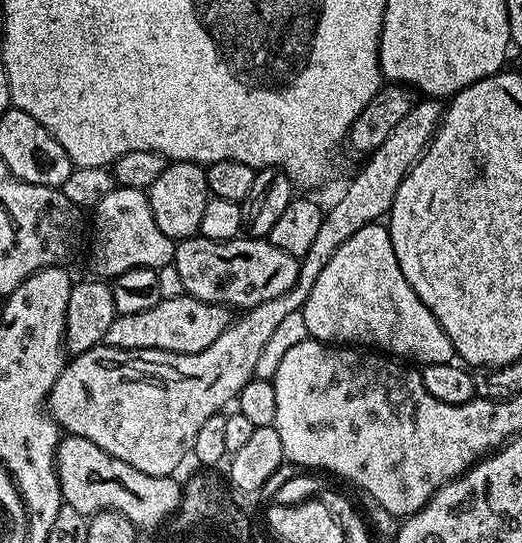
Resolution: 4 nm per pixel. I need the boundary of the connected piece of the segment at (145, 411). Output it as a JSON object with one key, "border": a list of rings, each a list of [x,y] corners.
{"border":[[[422,98],[416,100],[409,115],[393,127],[385,143],[377,147],[366,158],[367,161],[359,169],[359,174],[347,185],[347,190],[339,197],[339,202],[332,209],[328,208],[323,215],[321,228],[309,252],[299,261],[297,283],[289,287],[285,295],[277,295],[277,299],[266,301],[246,310],[240,319],[232,320],[227,329],[217,335],[217,339],[205,351],[196,353],[170,353],[160,349],[118,349],[106,343],[100,343],[85,351],[83,354],[72,356],[64,364],[57,383],[51,388],[49,398],[49,412],[51,418],[60,430],[66,431],[72,437],[84,437],[89,443],[97,443],[101,451],[121,459],[121,463],[129,463],[129,467],[137,467],[137,471],[145,471],[145,475],[170,477],[175,468],[182,463],[194,450],[197,431],[214,413],[226,410],[227,404],[234,402],[239,396],[241,387],[249,383],[255,376],[257,359],[261,359],[261,351],[265,351],[265,343],[269,343],[273,331],[283,322],[285,315],[300,312],[303,304],[309,299],[309,291],[313,291],[313,283],[317,283],[317,275],[321,275],[321,267],[333,259],[333,251],[354,235],[361,231],[361,227],[378,222],[386,218],[391,212],[391,204],[397,195],[397,187],[401,187],[401,179],[416,161],[423,156],[431,140],[435,137],[443,120],[445,109],[438,98]]]}

